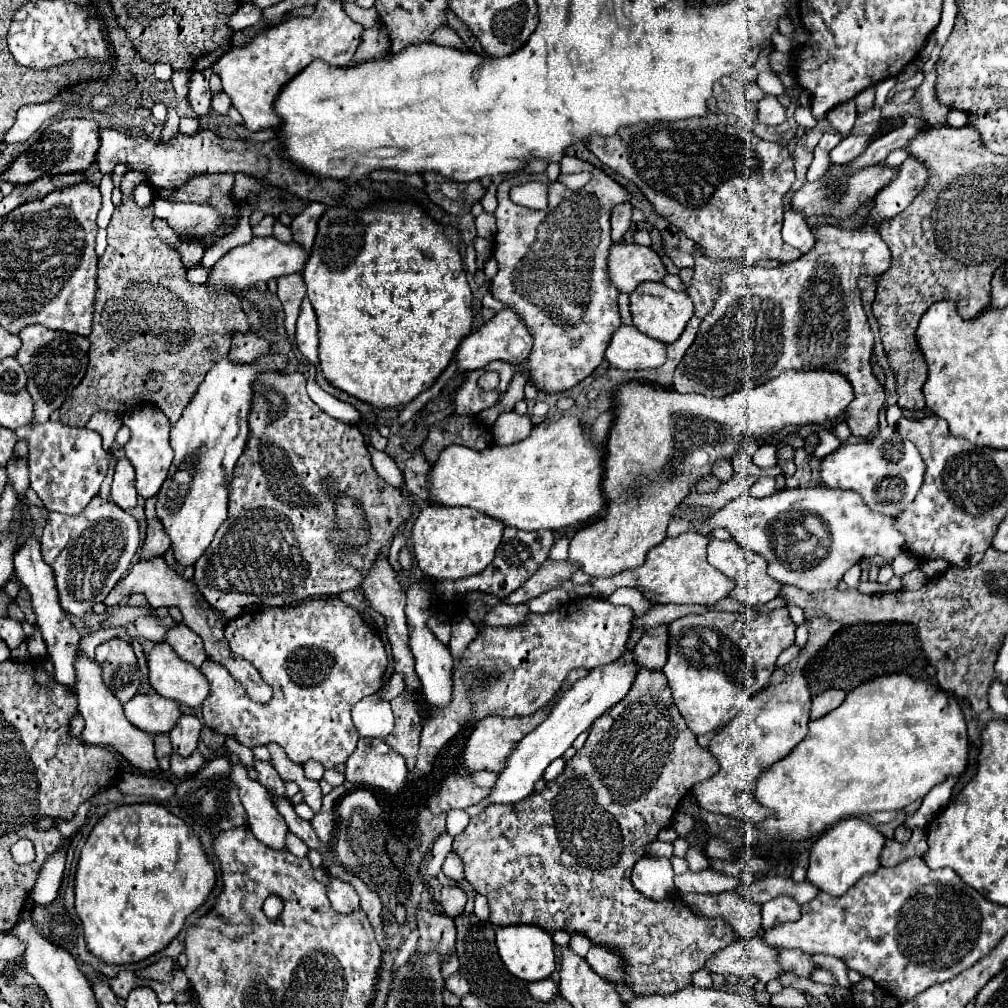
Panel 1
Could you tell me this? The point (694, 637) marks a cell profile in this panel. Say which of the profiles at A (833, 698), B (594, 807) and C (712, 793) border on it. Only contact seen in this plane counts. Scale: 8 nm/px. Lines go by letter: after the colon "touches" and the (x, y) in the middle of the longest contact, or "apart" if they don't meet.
A: apart
B: touches (676, 705)
C: touches (726, 723)

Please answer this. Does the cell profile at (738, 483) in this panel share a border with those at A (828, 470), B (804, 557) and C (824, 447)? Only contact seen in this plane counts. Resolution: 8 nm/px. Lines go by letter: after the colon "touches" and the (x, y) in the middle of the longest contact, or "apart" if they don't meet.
A: apart
B: touches (727, 503)
C: apart

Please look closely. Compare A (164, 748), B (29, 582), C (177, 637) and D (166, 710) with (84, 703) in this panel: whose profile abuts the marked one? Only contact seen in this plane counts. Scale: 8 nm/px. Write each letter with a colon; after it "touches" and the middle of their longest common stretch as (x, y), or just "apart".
A: touches (155, 753)
B: touches (75, 671)
C: apart
D: touches (135, 725)

